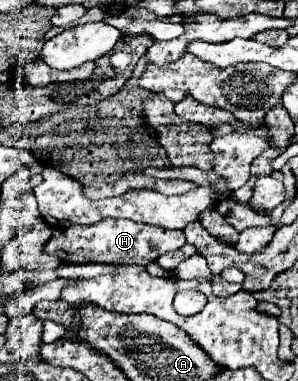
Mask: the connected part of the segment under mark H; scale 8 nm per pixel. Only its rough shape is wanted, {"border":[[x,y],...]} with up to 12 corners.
{"border":[[104,219],[56,229],[62,263],[148,265],[186,243],[182,231]]}

